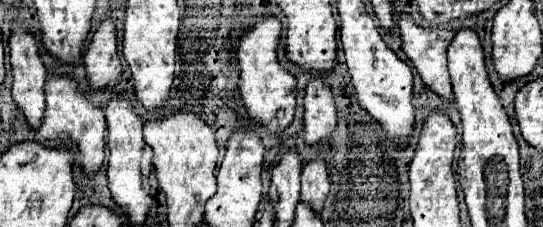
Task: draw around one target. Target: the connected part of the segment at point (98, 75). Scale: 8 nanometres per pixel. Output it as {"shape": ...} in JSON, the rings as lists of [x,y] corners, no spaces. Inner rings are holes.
{"shape":[[[110,17],[100,19],[84,55],[90,85],[94,89],[114,87],[120,79],[120,59],[116,51],[116,27]]]}

